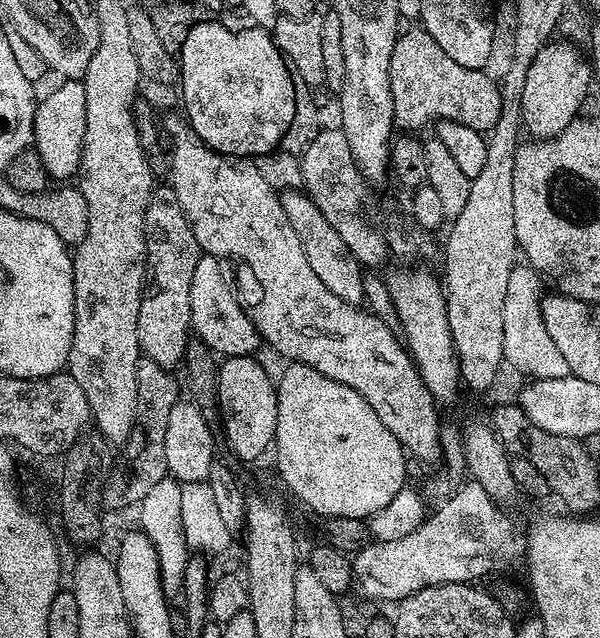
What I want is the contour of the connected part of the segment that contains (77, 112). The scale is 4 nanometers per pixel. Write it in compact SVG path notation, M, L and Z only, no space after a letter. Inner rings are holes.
M66 78L55 92L37 101L33 145L42 155L47 173L70 176L82 167L84 146L84 86L81 79Z

